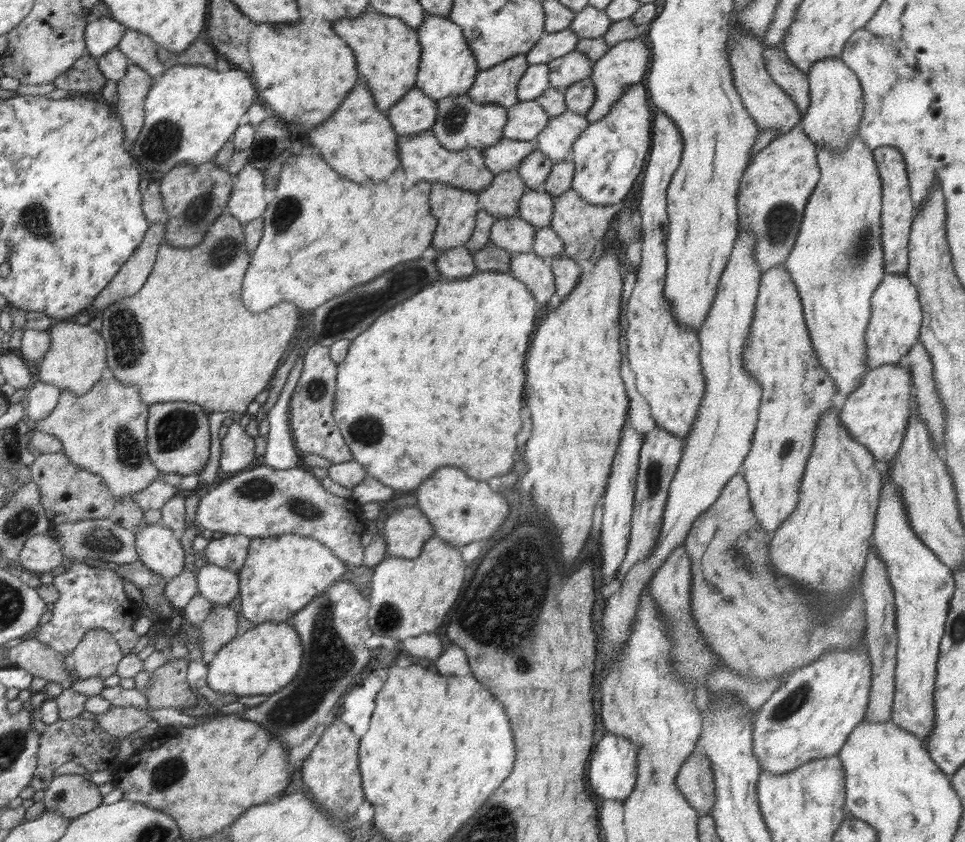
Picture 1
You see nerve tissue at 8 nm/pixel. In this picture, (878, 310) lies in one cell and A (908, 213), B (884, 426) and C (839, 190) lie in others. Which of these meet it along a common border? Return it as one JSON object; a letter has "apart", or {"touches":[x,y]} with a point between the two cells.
{"A":{"touches":[896,273]},"B":{"touches":[881,365]},"C":{"touches":[868,322]}}

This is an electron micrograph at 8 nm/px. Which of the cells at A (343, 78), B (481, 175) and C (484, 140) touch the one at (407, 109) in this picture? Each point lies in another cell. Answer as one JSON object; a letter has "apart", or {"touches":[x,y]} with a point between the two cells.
{"A":"apart","B":{"touches":[416,133]},"C":{"touches":[435,115]}}

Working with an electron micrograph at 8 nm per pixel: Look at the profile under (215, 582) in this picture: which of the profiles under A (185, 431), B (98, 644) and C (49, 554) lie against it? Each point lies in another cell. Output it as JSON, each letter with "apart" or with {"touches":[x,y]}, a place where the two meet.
{"A":"apart","B":"apart","C":"apart"}

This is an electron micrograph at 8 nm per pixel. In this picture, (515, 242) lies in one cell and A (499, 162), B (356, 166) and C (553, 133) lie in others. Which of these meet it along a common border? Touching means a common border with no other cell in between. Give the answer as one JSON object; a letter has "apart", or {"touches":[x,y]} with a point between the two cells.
{"A":"apart","B":"apart","C":"apart"}

